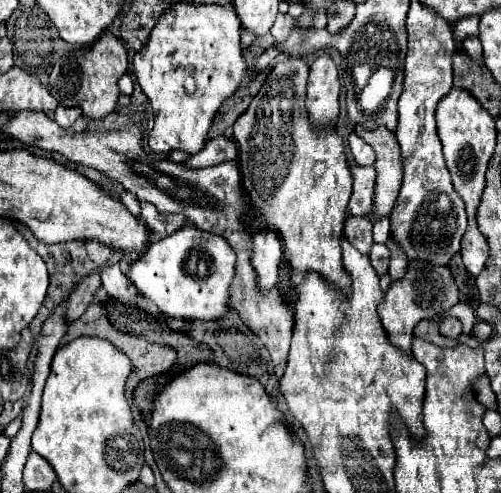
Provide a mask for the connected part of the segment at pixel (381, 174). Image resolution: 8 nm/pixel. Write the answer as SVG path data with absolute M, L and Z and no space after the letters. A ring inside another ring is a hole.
M356 125L356 135L364 139L372 149L376 151L376 195L374 195L374 215L370 217L376 221L382 215L388 215L394 207L394 201L398 197L400 185L402 185L402 157L400 147L394 137L394 133L386 127L378 129L364 129L362 125Z

